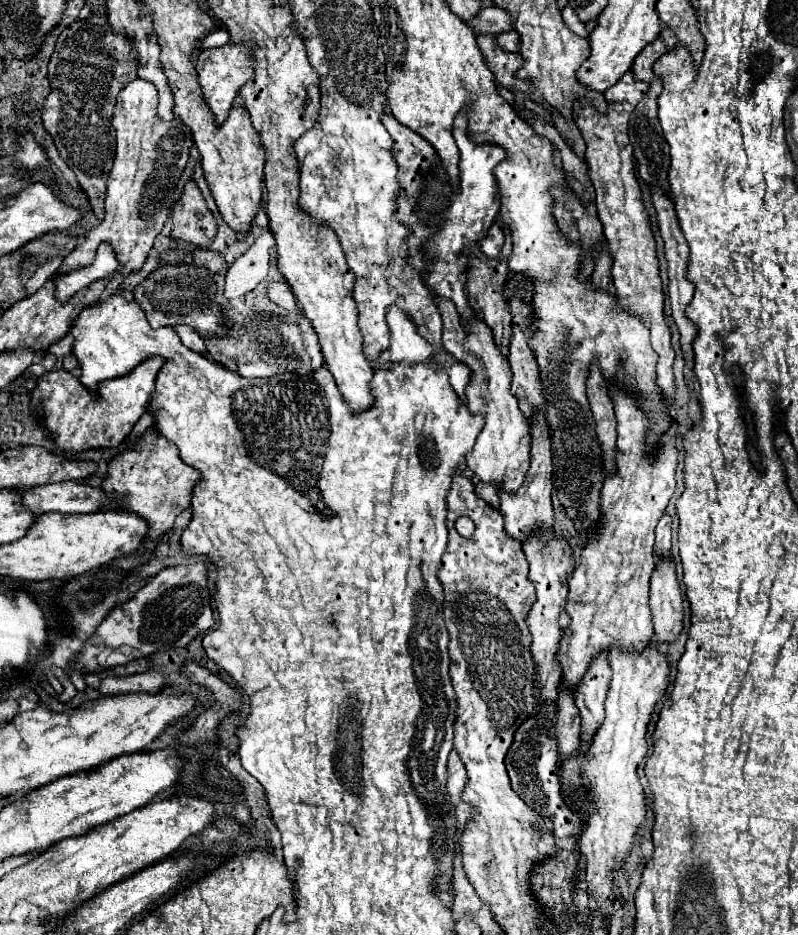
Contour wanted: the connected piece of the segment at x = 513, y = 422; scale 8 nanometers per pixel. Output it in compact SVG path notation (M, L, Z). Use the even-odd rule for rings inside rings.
M436 298L436 304L444 322L444 334L442 334L444 348L458 362L468 364L472 370L472 378L466 388L468 408L472 412L482 412L486 416L486 424L478 434L472 452L466 454L466 464L482 482L494 484L504 492L516 492L516 488L520 488L520 484L524 482L530 464L530 426L518 408L518 400L510 394L512 374L508 360L498 352L492 332L486 328L486 324L480 318L472 322L472 330L466 334L460 326L460 316L456 306L450 300L440 300L440 298ZM484 378L488 378L488 390L490 390L488 404L484 404L484 398L480 394L480 384L484 382Z

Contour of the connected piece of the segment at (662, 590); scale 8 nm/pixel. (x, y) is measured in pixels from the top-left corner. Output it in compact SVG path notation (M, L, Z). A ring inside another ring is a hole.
M660 556L652 578L650 578L650 610L652 610L652 622L654 622L654 636L658 644L670 644L678 638L682 630L682 592L676 578L676 562L672 556Z

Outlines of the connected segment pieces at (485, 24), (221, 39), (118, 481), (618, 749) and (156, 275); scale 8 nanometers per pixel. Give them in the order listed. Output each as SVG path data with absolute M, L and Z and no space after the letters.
M486 6L482 12L474 18L474 22L468 22L474 32L478 34L480 30L490 30L490 32L508 32L512 30L512 22L508 20L508 12L496 6Z
M216 29L204 37L201 42L203 49L220 47L229 42L229 33L226 29Z
M148 428L134 444L110 462L108 478L102 488L110 494L114 492L122 502L122 508L140 514L148 522L148 540L156 542L174 526L174 518L190 506L190 494L196 484L196 468L184 464L178 456L178 448L168 444L168 440L154 428Z
M654 642L648 644L644 652L636 652L636 656L632 656L632 652L616 652L616 648L612 648L610 666L614 676L606 698L606 718L594 736L588 762L584 764L584 786L594 794L596 806L586 820L588 824L582 832L584 836L580 836L584 870L578 868L576 872L576 876L582 872L586 878L586 892L592 900L590 908L600 910L604 916L614 912L614 904L618 900L616 874L620 874L622 866L628 862L636 834L646 822L648 804L636 770L648 752L644 734L656 702L666 692L670 674L666 654Z
M168 264L156 268L134 288L134 302L144 310L152 328L186 324L192 326L202 338L228 336L228 328L224 328L226 320L222 316L222 308L218 306L218 302L214 302L212 276L204 266Z

